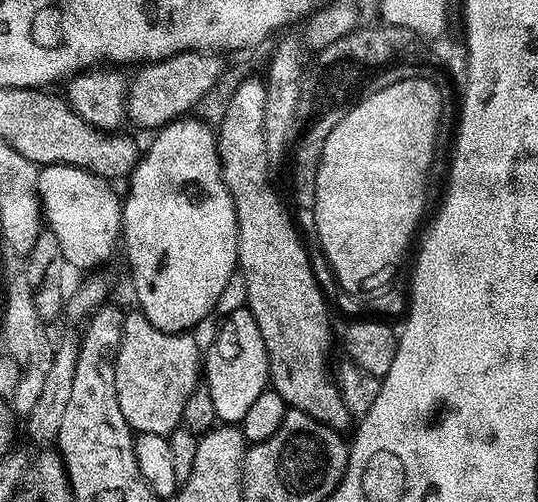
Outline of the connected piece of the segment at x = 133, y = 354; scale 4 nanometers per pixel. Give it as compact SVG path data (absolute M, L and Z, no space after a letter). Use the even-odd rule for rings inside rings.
M140 312L133 313L127 313L122 319L122 339L116 356L116 400L120 400L120 412L124 412L124 420L128 420L131 430L138 434L165 434L169 436L178 426L183 425L184 404L188 401L188 396L192 396L192 392L200 385L200 346L198 350L198 342L193 338L195 336L193 333L169 334L153 326Z

